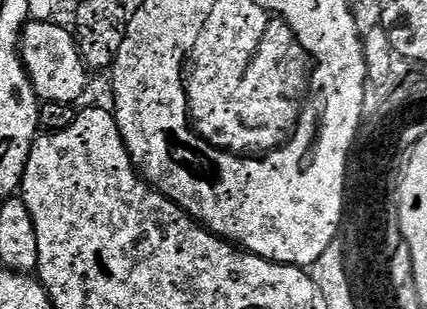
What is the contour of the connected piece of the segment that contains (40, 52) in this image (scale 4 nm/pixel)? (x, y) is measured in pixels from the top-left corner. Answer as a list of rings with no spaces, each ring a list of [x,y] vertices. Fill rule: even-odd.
[[[27,22],[22,28],[20,53],[22,63],[26,66],[26,75],[30,77],[32,88],[42,102],[55,102],[65,106],[78,104],[91,75],[82,59],[79,43],[67,27],[58,26],[55,22]]]

